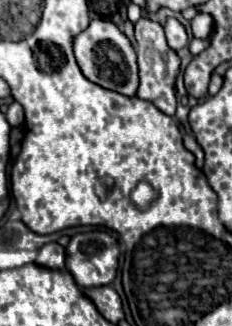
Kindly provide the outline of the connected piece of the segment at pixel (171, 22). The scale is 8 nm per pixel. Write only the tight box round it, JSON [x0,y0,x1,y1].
[165,17,189,51]

